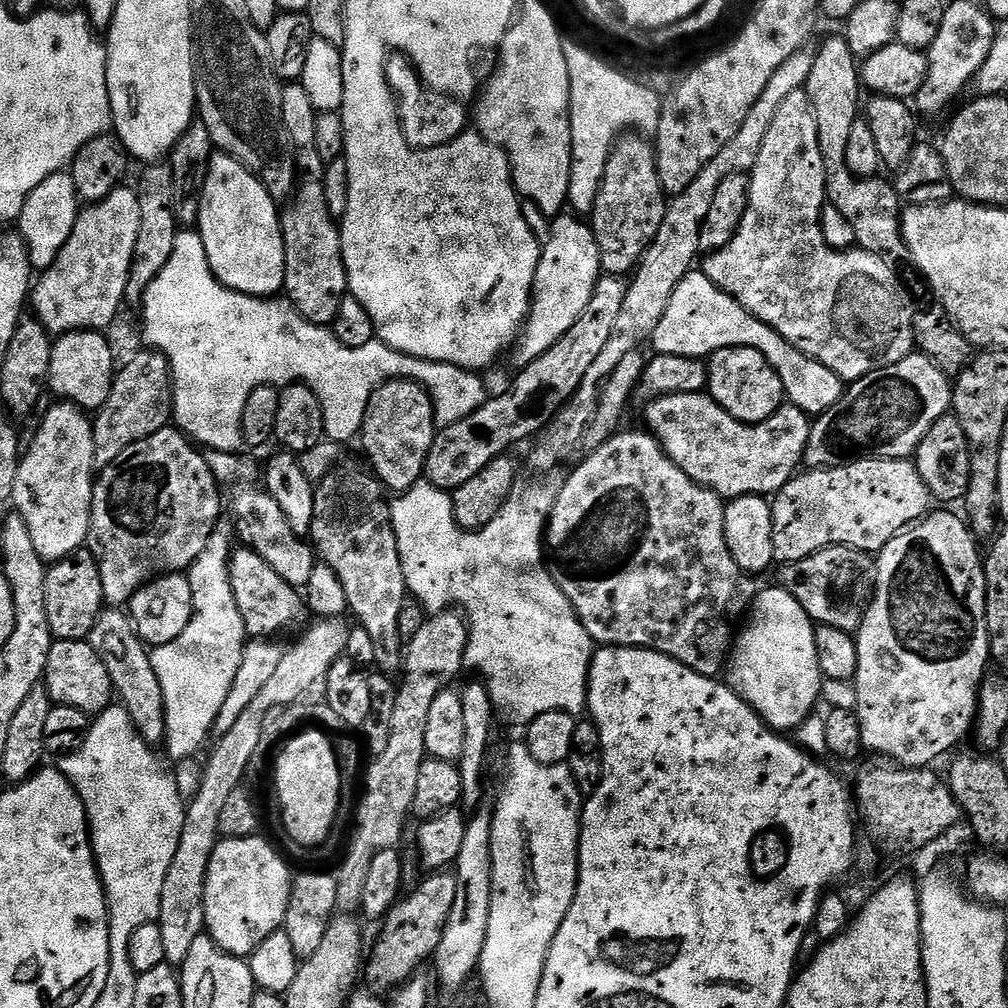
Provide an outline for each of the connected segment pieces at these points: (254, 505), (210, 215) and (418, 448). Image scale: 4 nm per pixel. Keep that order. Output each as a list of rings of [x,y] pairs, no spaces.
[[[244,486],[241,492],[232,496],[232,516],[234,532],[240,536],[245,545],[260,555],[269,566],[277,572],[290,587],[297,590],[307,589],[310,582],[310,574],[314,574],[318,563],[318,557],[309,541],[294,534],[290,530],[290,522],[286,522],[286,516],[278,507],[278,502],[263,487]]]
[[[214,154],[208,159],[208,177],[198,195],[200,213],[195,227],[202,238],[202,246],[206,250],[206,258],[212,275],[224,287],[235,292],[261,298],[275,297],[281,291],[276,280],[284,280],[286,274],[286,250],[284,249],[282,212],[277,201],[273,200],[268,193],[268,187],[241,160],[236,160],[233,156]]]
[[[391,380],[374,390],[366,406],[358,444],[364,447],[372,463],[371,471],[381,485],[389,493],[403,494],[422,479],[437,431],[436,411],[432,409],[428,391],[415,380]]]

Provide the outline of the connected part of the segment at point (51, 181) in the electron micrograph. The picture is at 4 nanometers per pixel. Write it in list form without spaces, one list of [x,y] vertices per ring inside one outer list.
[[[68,170],[54,174],[46,182],[42,182],[38,190],[28,195],[18,213],[18,231],[24,238],[24,245],[28,247],[28,257],[33,269],[49,268],[54,258],[58,258],[62,246],[66,246],[66,238],[70,238],[74,230],[76,217],[81,211],[82,201],[76,195],[74,178]]]

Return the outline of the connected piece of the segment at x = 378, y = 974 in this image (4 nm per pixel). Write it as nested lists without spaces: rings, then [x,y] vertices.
[[[441,870],[436,873],[431,873],[430,875],[426,876],[426,880],[415,890],[414,893],[412,893],[408,898],[407,896],[404,899],[401,899],[395,907],[391,909],[391,911],[388,913],[388,915],[385,917],[385,920],[383,921],[382,927],[384,927],[384,930],[381,932],[373,950],[371,947],[369,956],[367,957],[365,966],[364,966],[364,980],[370,984],[369,987],[373,988],[373,991],[377,995],[385,995],[384,992],[391,993],[392,991],[395,991],[397,988],[401,986],[401,984],[408,983],[409,980],[417,973],[415,972],[422,964],[422,962],[428,961],[435,955],[435,952],[438,948],[439,942],[442,940],[442,933],[445,929],[446,922],[449,921],[450,911],[451,907],[454,906],[454,899],[455,899],[455,891],[457,890],[457,880],[455,873],[452,873],[448,870]]]

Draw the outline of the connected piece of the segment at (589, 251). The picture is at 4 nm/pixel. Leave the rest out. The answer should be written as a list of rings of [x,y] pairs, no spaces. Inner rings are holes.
[[[575,215],[555,217],[552,233],[543,241],[536,277],[532,283],[532,302],[528,310],[527,321],[519,333],[518,343],[511,353],[517,369],[522,369],[530,362],[542,358],[550,346],[582,318],[590,298],[594,298],[594,286],[602,275],[600,251],[596,236],[587,223],[584,224]]]

